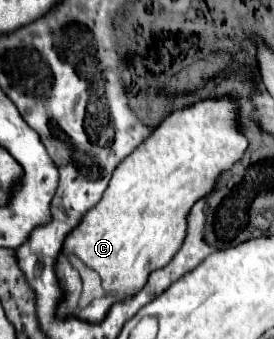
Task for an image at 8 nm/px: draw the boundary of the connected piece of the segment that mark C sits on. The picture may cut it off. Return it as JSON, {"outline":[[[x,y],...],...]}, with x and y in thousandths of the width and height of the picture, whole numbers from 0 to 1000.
{"outline":[[[785,280],[653,327],[631,327],[617,345],[602,345],[580,375],[536,404],[536,416],[522,416],[478,457],[464,457],[434,481],[369,593],[303,640],[288,676],[274,676],[259,699],[245,699],[230,746],[208,770],[208,811],[237,853],[237,888],[215,906],[215,923],[237,929],[259,912],[281,912],[296,876],[296,817],[288,799],[252,776],[252,752],[281,752],[325,794],[347,794],[376,823],[383,870],[369,882],[339,882],[310,912],[296,912],[296,941],[354,953],[383,941],[398,906],[420,888],[449,888],[478,876],[478,864],[500,864],[529,841],[551,799],[602,788],[639,758],[682,693],[682,634],[697,611],[712,605],[712,593],[785,558],[792,528],[814,510],[843,504],[843,493],[894,457],[901,434],[909,410],[880,386],[872,304],[850,280]]]}

